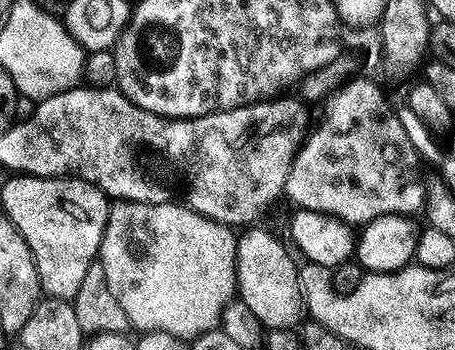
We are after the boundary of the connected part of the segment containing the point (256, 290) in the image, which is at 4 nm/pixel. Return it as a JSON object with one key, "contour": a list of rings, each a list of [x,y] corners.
{"contour":[[[249,226],[237,238],[237,296],[247,302],[248,308],[259,318],[262,329],[287,328],[296,329],[302,323],[303,301],[301,299],[301,277],[298,261],[293,261],[294,253],[287,247],[286,241],[272,236],[262,226]]]}

